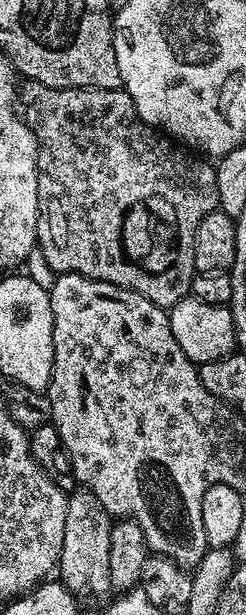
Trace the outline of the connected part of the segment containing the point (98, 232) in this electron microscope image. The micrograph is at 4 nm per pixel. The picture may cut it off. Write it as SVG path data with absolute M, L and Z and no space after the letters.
M24 81L21 86L21 110L39 145L37 156L37 188L39 189L39 240L38 253L43 253L47 266L55 270L56 275L80 274L98 282L108 282L110 286L120 286L126 290L145 296L155 306L170 308L191 292L191 281L195 279L195 237L197 228L205 216L219 209L217 196L217 176L215 167L210 161L199 156L192 156L186 149L180 148L170 137L160 136L155 127L146 126L137 116L137 108L126 90L96 90L94 88L68 88L58 90L40 82Z

